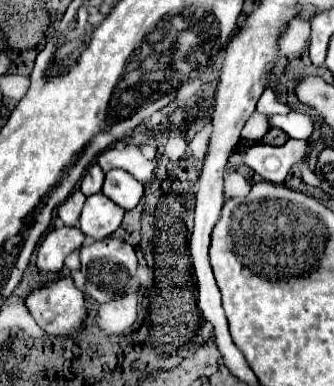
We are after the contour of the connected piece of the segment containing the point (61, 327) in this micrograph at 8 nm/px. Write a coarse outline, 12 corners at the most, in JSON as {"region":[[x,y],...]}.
{"region":[[70,276],[26,296],[52,336],[82,330],[86,302]]}

